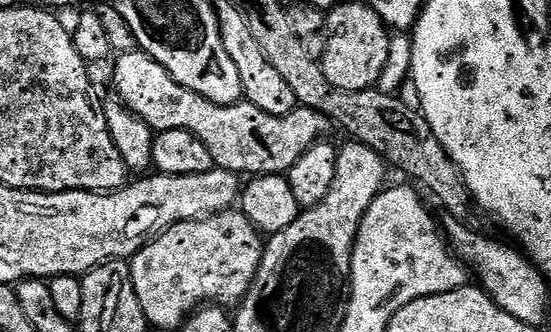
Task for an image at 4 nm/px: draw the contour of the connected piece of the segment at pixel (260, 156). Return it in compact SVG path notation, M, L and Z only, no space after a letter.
M141 51L121 54L117 60L113 62L114 85L118 88L117 100L158 133L169 129L183 129L196 135L196 139L200 139L200 143L208 147L208 155L212 155L215 166L226 169L229 173L289 174L296 159L300 159L304 151L317 145L327 136L326 132L332 129L332 122L311 109L299 107L288 115L277 117L268 115L260 111L260 107L249 103L212 103L176 83L163 65Z

